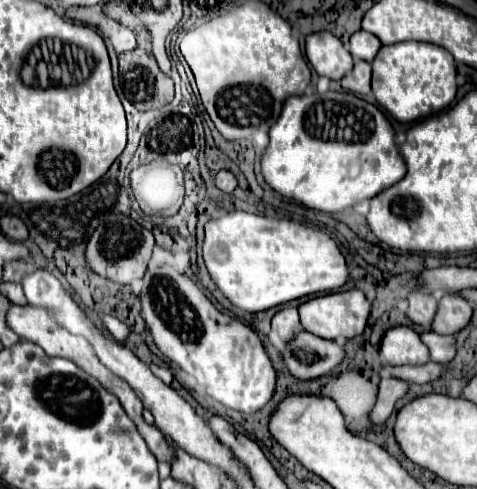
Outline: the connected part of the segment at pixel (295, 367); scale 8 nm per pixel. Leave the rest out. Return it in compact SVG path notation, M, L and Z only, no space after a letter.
M300 331L284 349L284 361L296 379L316 379L328 375L344 361L344 347L336 341Z

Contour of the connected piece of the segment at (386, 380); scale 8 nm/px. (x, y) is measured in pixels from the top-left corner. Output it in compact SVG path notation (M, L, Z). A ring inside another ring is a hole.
M382 377L380 381L380 391L378 391L378 401L370 413L370 419L374 423L384 423L390 413L394 411L394 405L408 393L408 383L396 377Z

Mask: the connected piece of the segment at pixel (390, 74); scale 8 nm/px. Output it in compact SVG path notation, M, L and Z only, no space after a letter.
M404 41L380 47L376 59L372 61L372 93L378 105L402 123L446 109L454 101L456 89L454 57L432 43Z

